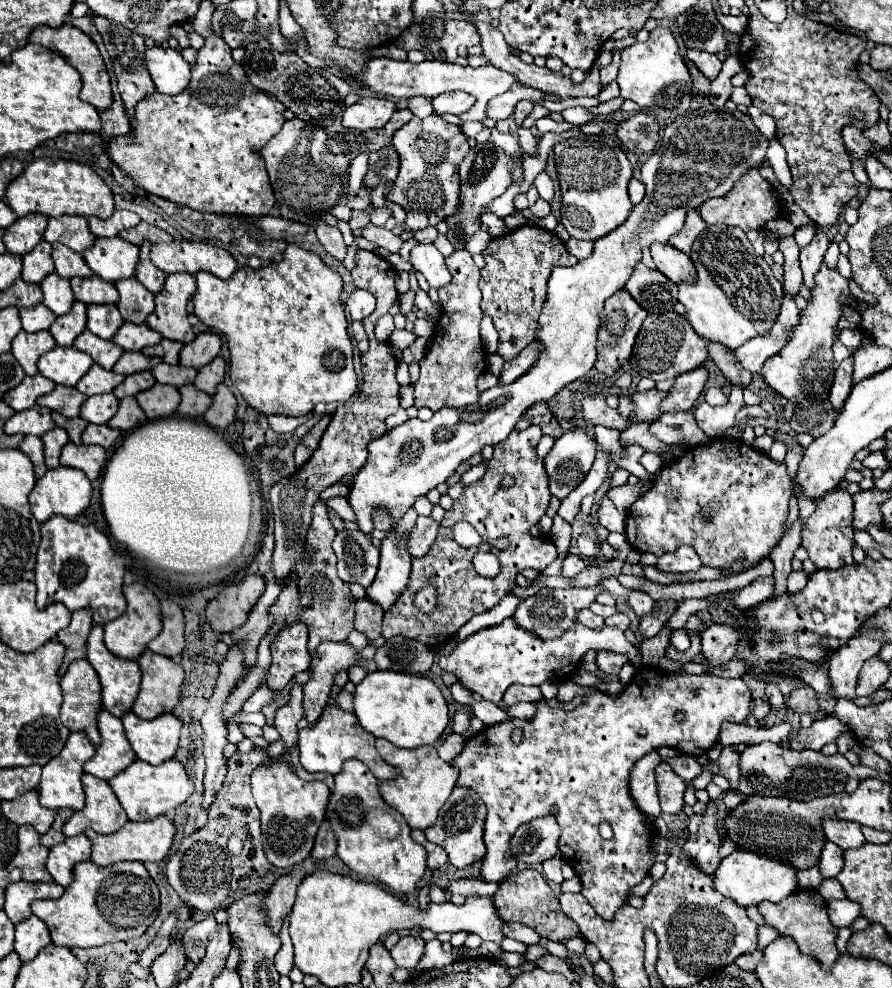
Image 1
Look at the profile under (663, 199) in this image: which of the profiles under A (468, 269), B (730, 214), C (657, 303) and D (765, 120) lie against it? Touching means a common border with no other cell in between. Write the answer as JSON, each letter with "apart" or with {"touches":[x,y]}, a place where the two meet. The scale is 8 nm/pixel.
{"A":{"touches":[459,406]},"B":{"touches":[729,191]},"C":{"touches":[631,273]},"D":{"touches":[757,127]}}

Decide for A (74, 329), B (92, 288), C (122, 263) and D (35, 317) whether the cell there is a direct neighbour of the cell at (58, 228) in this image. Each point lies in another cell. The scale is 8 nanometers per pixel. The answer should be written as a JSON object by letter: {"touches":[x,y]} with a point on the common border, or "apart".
{"A":"apart","B":"apart","C":{"touches":[90,246]},"D":"apart"}

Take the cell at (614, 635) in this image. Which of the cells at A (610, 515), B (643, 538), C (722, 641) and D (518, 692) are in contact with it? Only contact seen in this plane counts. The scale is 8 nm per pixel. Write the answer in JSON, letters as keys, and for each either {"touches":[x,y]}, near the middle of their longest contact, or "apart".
{"A":"apart","B":"apart","C":"apart","D":{"touches":[515,683]}}

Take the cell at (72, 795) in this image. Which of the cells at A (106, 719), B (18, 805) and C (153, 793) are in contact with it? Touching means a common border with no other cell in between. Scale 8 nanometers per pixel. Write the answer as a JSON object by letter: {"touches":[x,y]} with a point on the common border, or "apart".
{"A":{"touches":[89,760]},"B":{"touches":[40,802]},"C":"apart"}

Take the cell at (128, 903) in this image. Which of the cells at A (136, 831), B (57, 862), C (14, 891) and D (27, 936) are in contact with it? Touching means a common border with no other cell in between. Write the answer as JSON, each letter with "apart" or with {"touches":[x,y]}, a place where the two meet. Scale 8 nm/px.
{"A":{"touches":[116,862]},"B":{"touches":[73,871]},"C":{"touches":[45,898]},"D":{"touches":[47,925]}}

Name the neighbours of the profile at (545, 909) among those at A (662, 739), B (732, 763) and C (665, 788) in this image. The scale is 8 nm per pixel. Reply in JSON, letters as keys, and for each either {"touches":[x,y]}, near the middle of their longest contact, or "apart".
{"A":{"touches":[507,875]},"B":"apart","C":"apart"}

